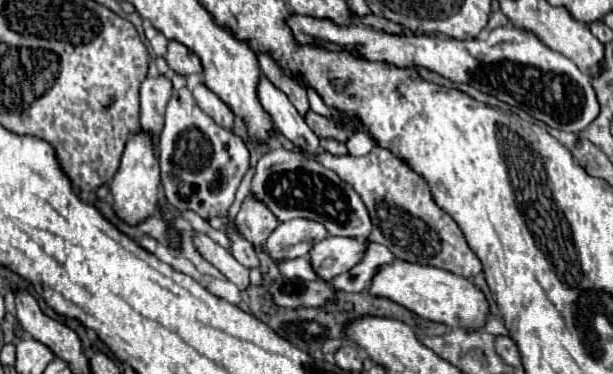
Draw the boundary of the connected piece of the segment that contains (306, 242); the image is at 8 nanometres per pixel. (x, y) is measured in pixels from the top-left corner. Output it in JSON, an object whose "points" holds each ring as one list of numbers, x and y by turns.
{"points":[[295,218,281,222,265,242,265,252,269,258,279,264,283,260,295,260,305,256,321,238,327,236,327,230,313,220]]}

